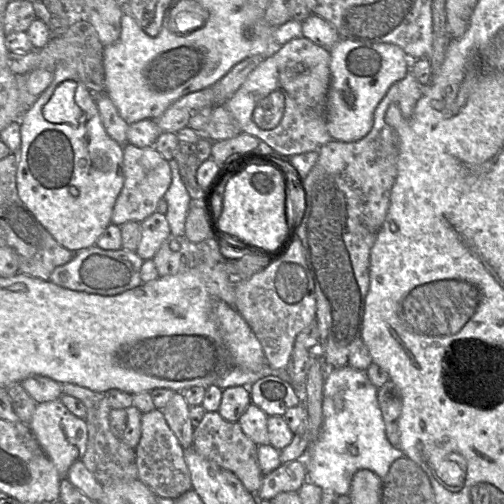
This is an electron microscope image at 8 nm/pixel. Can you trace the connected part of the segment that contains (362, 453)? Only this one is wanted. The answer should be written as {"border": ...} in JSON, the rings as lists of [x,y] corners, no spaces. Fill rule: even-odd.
{"border":[[[349,365],[328,369],[323,387],[323,424],[316,440],[310,443],[302,459],[307,469],[307,481],[319,486],[323,492],[349,495],[354,474],[367,469],[383,479],[391,464],[401,457],[407,457],[400,449],[394,448],[385,434],[385,425],[377,400],[376,388],[367,376],[366,370],[357,370]]]}

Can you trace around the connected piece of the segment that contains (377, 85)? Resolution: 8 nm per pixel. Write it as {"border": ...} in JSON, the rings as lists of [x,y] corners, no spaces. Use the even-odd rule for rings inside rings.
{"border":[[[340,38],[330,50],[331,82],[327,96],[327,128],[333,140],[356,142],[372,129],[374,112],[387,91],[410,72],[410,58],[395,44]]]}

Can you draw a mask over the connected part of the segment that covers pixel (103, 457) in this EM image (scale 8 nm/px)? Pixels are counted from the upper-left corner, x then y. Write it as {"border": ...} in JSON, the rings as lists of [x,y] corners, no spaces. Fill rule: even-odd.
{"border":[[[63,383],[61,385],[64,395],[77,398],[86,407],[85,421],[88,429],[88,441],[85,454],[81,460],[85,467],[102,486],[138,479],[135,449],[119,440],[110,429],[109,414],[112,408],[108,403],[106,394],[76,384]]]}

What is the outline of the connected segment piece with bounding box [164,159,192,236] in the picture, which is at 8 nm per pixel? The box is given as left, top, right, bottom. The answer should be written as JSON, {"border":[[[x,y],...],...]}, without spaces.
{"border":[[[175,159],[169,161],[172,172],[171,185],[164,195],[168,204],[166,218],[174,236],[185,235],[185,223],[192,199],[181,179],[180,171]]]}

